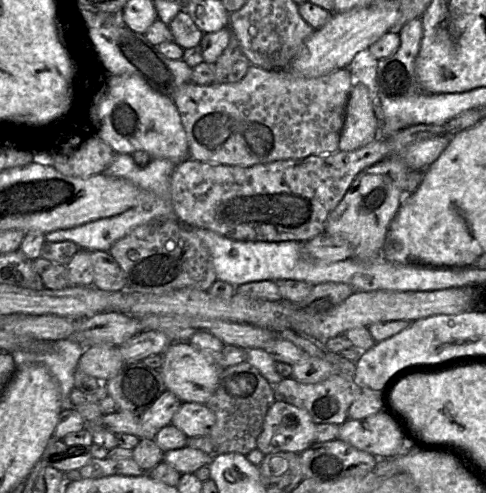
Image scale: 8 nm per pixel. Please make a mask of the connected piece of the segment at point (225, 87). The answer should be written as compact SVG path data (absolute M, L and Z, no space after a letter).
M250 65L244 78L237 83L222 83L209 85L196 85L184 83L172 94L172 99L178 109L181 122L187 135L189 157L191 159L210 164L224 164L229 166L248 167L257 164L269 163L277 160L304 158L310 155L331 154L339 146L340 134L344 125L346 105L353 85L353 77L347 68L334 70L317 78L305 78L294 74L288 69L266 70L256 65Z

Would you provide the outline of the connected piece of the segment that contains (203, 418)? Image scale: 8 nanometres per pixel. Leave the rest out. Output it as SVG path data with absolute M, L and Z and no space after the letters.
M182 402L171 420L187 437L208 436L215 422L213 411L197 402Z

